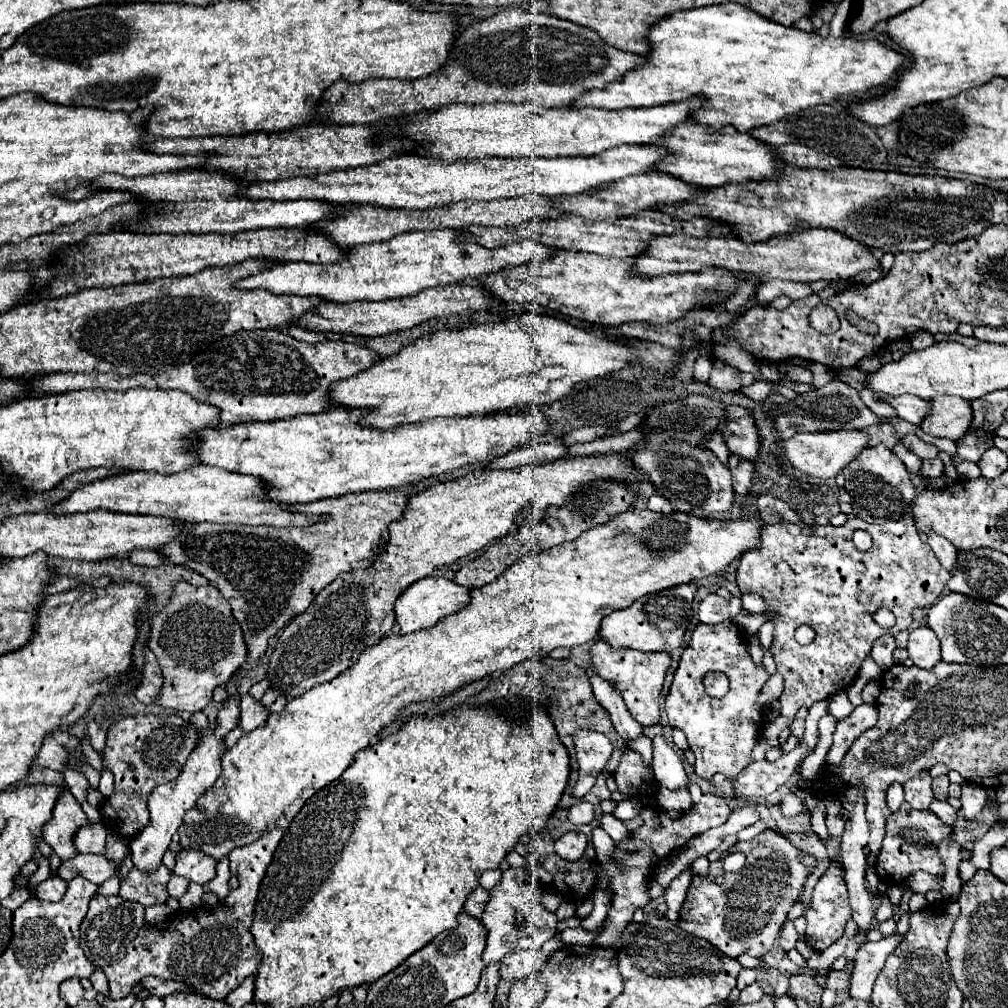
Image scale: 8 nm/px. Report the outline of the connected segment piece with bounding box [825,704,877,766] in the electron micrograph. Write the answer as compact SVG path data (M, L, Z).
M871 704L857 706L851 716L839 720L837 730L833 734L833 746L827 752L825 762L831 766L839 766L845 758L845 752L851 748L851 744L869 728L877 724L877 708Z

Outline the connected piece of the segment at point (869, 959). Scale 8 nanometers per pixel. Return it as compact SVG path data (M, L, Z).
M893 934L889 938L883 938L879 942L865 942L855 954L855 964L853 964L853 976L851 976L851 988L849 996L857 1000L869 1000L873 984L883 970L885 958L897 948L899 940L903 936Z

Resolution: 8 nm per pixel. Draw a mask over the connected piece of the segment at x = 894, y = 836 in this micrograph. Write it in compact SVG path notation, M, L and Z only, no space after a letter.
M907 802L901 804L897 812L893 812L885 822L885 840L883 848L877 854L875 872L887 886L901 886L907 876L911 876L915 870L923 870L935 878L941 878L945 868L943 860L939 856L939 844L945 836L953 832L953 826L943 824L931 810L915 810Z

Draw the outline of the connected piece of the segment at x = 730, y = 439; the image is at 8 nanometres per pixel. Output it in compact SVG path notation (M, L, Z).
M751 416L731 420L723 428L723 438L731 454L753 460L759 452L759 434Z

